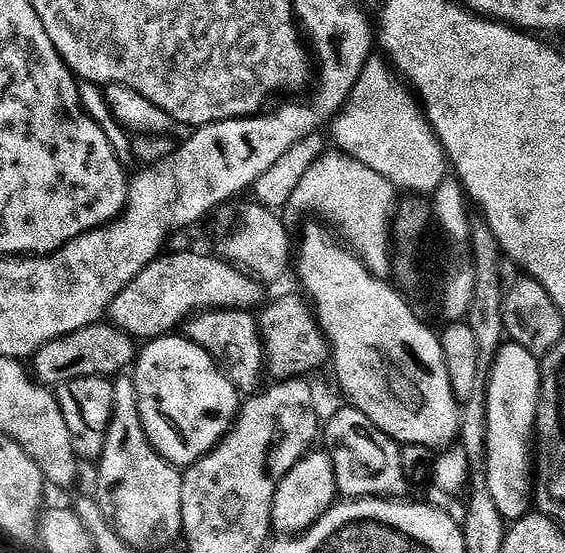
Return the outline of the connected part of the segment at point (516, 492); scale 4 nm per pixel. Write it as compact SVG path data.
M512 343L502 344L492 354L493 366L488 366L489 390L483 394L485 403L485 474L506 522L512 523L530 512L535 501L535 457L531 446L537 428L537 400L541 394L541 367L538 358L523 347Z

